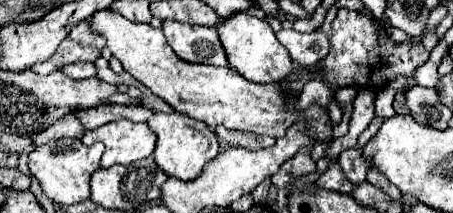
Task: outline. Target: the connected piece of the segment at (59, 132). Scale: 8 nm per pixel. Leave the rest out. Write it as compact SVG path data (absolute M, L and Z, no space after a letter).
M66 114L66 118L60 118L52 126L48 126L46 130L42 130L30 138L32 138L34 146L42 146L42 144L56 140L56 138L64 138L64 136L80 138L82 134L84 134L84 130L82 130L82 124L78 122L78 118L74 118L74 114Z

